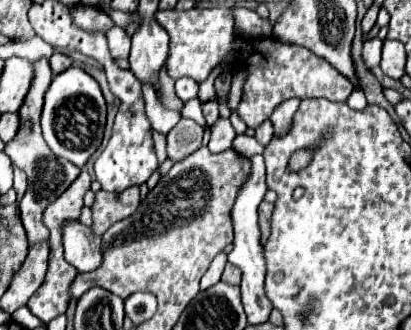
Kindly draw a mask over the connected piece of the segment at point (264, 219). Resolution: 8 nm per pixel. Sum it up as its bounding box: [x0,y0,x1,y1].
[259,201,273,241]

